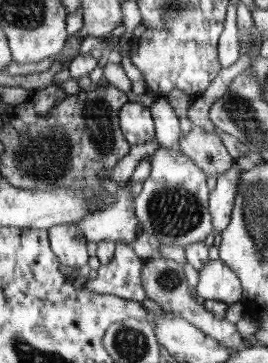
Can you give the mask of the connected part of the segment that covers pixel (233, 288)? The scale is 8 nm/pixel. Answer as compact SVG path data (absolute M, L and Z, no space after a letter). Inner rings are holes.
M209 259L198 270L197 278L199 279L199 282L194 290L194 294L201 296L204 300L218 300L226 302L228 305L233 304L234 302L243 301L240 278L237 276L237 273L233 272L231 267L227 266L221 259Z

